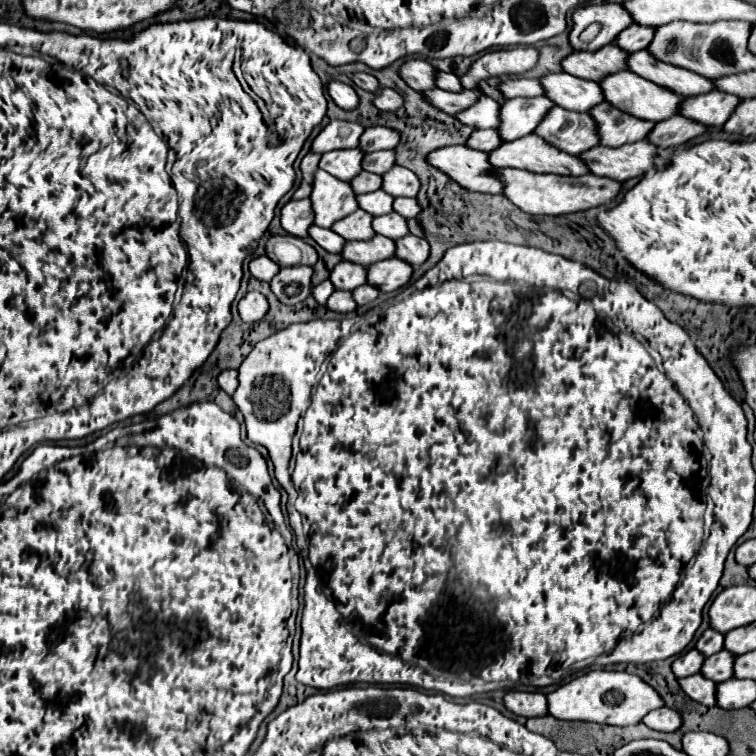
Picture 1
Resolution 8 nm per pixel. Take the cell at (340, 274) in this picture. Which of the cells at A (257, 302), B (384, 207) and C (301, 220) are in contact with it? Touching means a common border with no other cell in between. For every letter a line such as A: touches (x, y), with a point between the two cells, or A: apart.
A: apart
B: apart
C: apart

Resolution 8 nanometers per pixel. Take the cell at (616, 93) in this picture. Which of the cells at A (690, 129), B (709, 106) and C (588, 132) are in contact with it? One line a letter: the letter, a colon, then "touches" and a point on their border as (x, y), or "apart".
A: touches (665, 119)
B: touches (679, 106)
C: apart

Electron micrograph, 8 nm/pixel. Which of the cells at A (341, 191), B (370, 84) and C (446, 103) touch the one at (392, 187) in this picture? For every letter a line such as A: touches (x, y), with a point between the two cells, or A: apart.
A: apart
B: apart
C: apart

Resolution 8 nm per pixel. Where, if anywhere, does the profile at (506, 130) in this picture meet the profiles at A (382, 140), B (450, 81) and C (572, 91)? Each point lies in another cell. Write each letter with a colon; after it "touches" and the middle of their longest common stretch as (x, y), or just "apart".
A: apart
B: apart
C: touches (548, 98)

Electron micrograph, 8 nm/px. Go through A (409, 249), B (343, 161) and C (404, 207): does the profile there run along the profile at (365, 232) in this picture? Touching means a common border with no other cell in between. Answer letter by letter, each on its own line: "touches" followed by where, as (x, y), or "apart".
A: apart
B: apart
C: apart

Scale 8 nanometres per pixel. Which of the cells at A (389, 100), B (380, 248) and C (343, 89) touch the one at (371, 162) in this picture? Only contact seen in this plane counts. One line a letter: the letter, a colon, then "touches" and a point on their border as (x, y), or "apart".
A: apart
B: apart
C: apart

